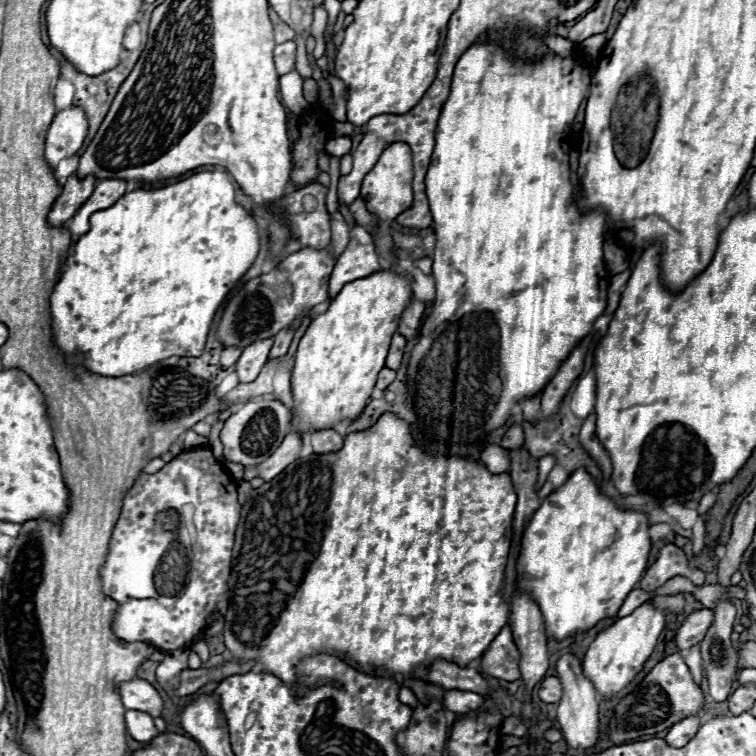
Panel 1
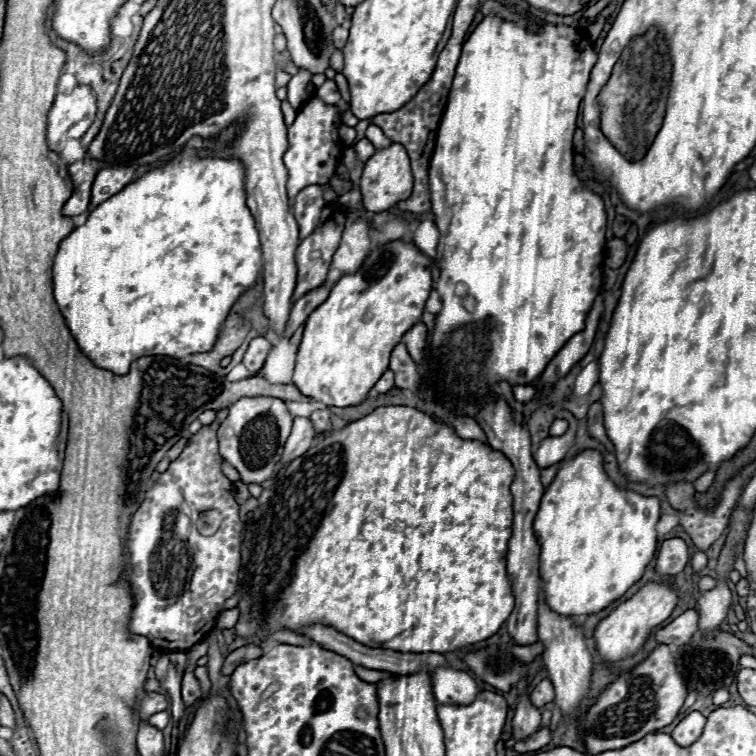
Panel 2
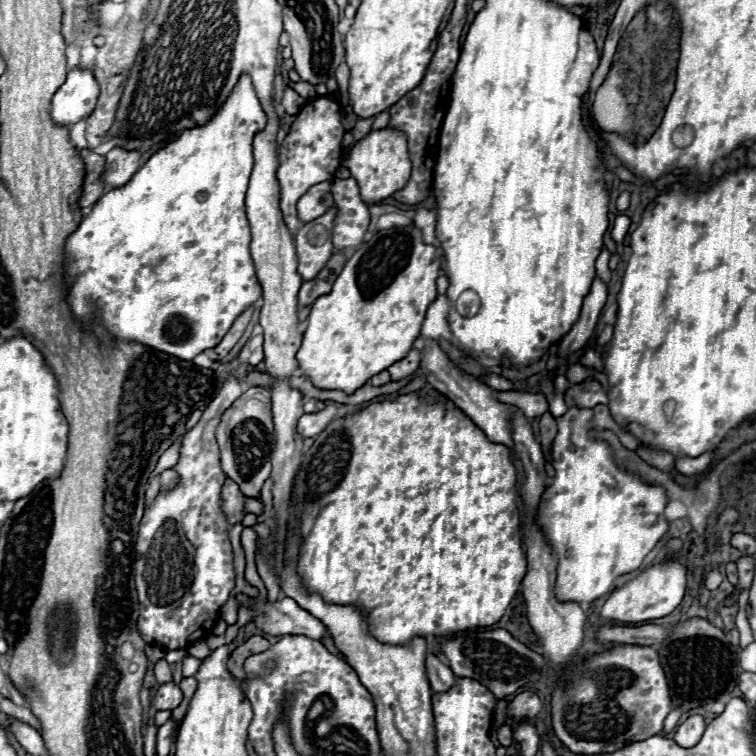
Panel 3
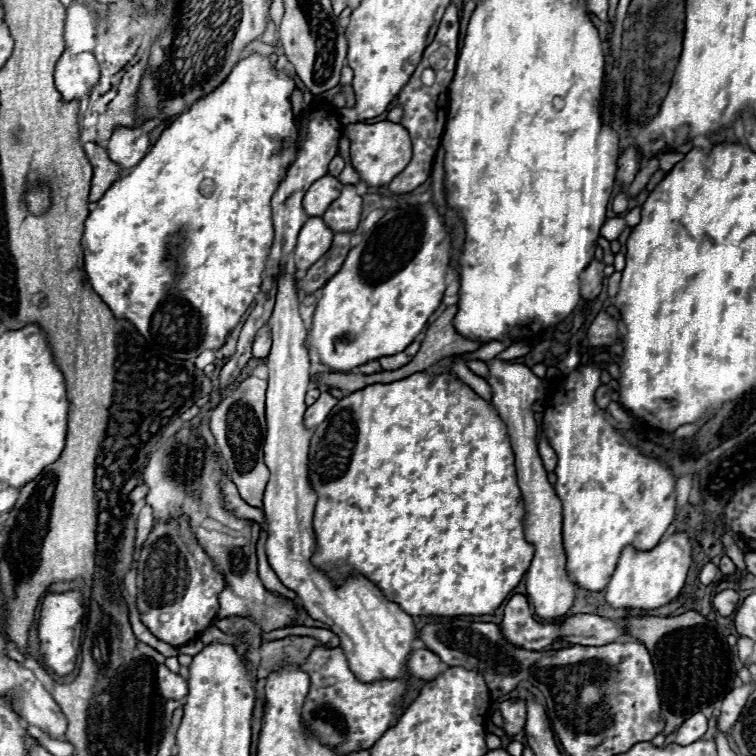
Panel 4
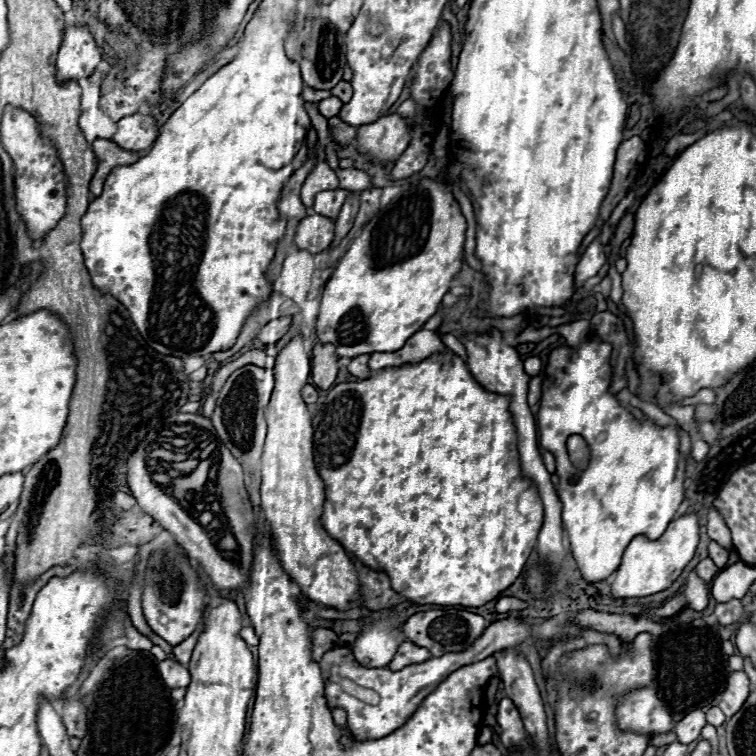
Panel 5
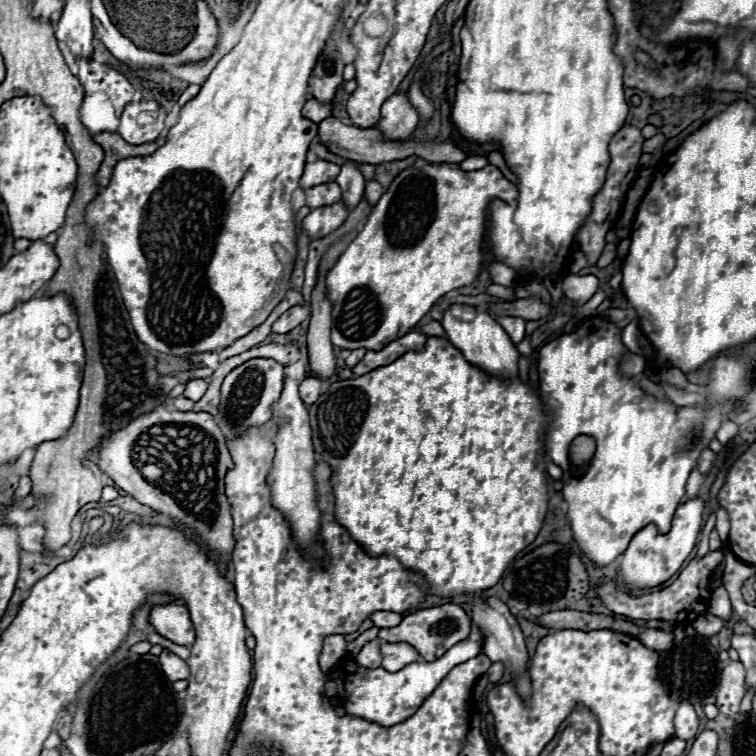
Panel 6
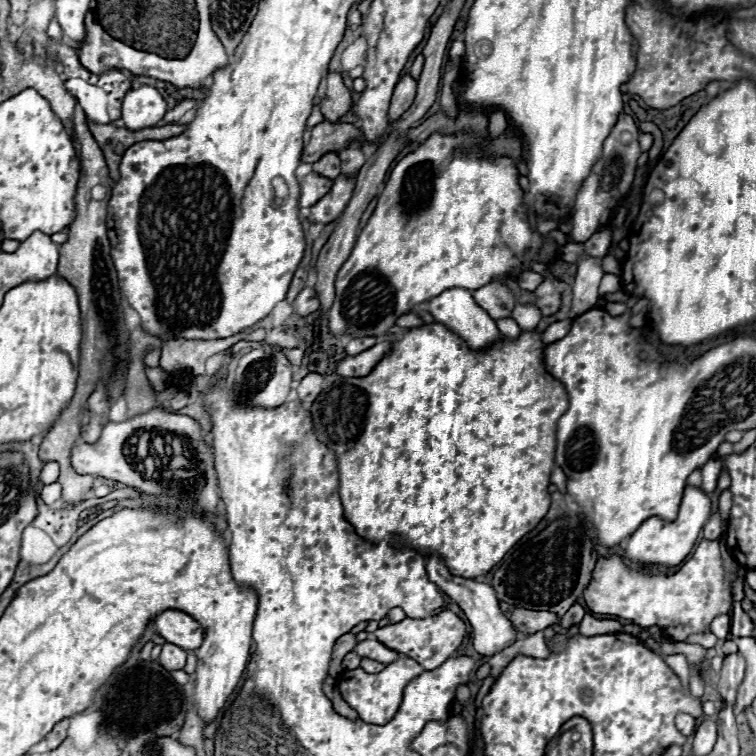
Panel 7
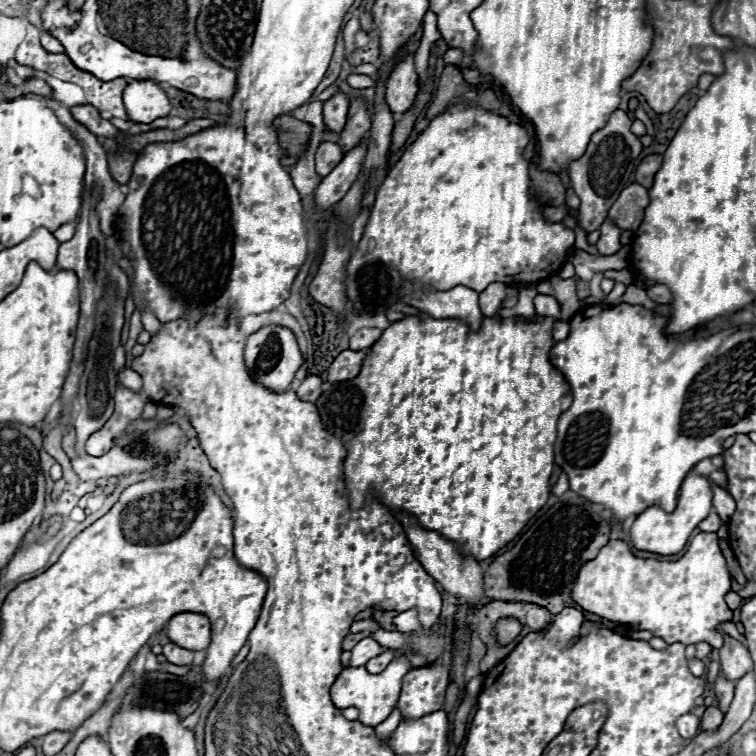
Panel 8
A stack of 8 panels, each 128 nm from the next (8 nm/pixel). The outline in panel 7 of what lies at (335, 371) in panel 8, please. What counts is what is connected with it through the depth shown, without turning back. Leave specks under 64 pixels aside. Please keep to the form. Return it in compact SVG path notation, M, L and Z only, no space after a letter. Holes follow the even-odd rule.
M388 340L378 342L372 348L364 350L362 354L354 356L354 358L344 358L338 364L338 370L336 372L340 376L344 376L344 378L360 378L360 376L366 376L390 350L392 350L392 342L388 342Z

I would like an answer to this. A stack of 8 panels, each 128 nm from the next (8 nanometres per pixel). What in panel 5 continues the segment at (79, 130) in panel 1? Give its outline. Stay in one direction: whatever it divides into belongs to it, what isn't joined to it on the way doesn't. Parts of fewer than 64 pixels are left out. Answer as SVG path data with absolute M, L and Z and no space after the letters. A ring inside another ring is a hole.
M72 26L64 32L64 42L56 58L56 80L66 84L70 80L88 78L100 62L100 52L84 26Z

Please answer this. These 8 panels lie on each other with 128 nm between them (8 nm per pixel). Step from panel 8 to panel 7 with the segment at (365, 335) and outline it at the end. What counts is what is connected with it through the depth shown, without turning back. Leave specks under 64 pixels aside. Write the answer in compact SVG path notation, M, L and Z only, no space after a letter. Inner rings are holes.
M368 336L364 340L350 340L350 344L346 346L346 354L348 356L356 356L356 354L368 350L372 344L376 344L376 338L374 336Z

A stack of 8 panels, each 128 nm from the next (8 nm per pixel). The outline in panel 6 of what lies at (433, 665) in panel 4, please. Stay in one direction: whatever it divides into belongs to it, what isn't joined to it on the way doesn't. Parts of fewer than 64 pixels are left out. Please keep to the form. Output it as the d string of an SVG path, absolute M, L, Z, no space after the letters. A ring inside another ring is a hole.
M406 642L382 644L382 668L388 672L398 672L400 668L418 660L420 660L420 654Z

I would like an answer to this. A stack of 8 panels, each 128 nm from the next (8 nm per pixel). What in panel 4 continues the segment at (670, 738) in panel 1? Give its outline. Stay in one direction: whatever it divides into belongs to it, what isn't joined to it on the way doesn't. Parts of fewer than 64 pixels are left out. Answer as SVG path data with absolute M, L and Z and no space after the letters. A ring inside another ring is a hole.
M694 714L694 716L690 716L680 728L678 728L678 732L676 732L676 744L680 744L680 746L688 746L688 744L692 744L692 742L696 742L696 740L700 740L702 736L704 736L704 732L706 732L706 716L704 714Z

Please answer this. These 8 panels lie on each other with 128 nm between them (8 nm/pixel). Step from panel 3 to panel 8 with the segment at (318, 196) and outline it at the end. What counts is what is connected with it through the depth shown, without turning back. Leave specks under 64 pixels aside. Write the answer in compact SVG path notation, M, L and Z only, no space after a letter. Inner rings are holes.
M322 142L316 150L316 172L320 176L328 176L332 172L332 168L336 168L336 164L340 164L342 158L344 158L344 154L340 152L338 144Z

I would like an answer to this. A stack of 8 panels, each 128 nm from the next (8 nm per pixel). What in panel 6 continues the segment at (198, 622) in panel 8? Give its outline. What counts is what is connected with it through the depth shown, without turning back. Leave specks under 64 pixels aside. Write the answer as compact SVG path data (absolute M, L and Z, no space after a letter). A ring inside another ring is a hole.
M156 604L150 610L150 624L154 630L174 644L190 646L194 642L194 626L184 604Z

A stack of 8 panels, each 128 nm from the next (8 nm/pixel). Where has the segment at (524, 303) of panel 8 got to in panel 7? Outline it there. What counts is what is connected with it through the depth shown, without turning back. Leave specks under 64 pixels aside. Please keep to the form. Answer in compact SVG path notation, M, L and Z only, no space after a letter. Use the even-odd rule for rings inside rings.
M518 304L514 308L514 312L512 312L512 318L518 322L518 326L524 332L532 332L542 316L540 316L540 310L536 306L522 306L522 304Z

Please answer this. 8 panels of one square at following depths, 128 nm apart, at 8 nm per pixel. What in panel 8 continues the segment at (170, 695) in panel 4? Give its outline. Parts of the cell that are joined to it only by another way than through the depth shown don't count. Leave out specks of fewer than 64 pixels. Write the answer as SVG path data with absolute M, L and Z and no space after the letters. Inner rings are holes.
M166 644L164 646L164 652L162 652L170 664L176 664L176 666L184 666L184 664L192 664L192 650L186 650L186 648L180 648L176 644Z

